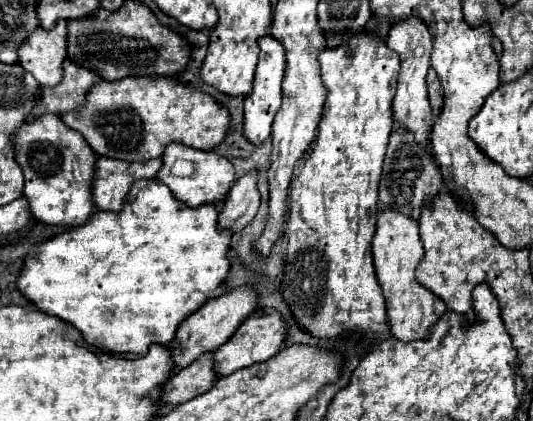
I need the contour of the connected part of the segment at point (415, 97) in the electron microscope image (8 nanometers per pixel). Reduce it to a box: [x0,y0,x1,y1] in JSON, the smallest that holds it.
[386,16,432,146]

